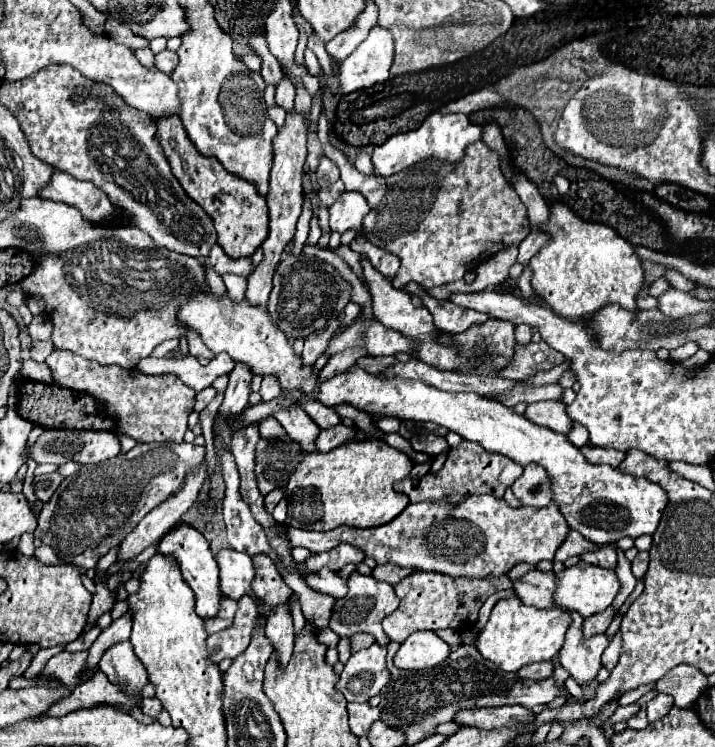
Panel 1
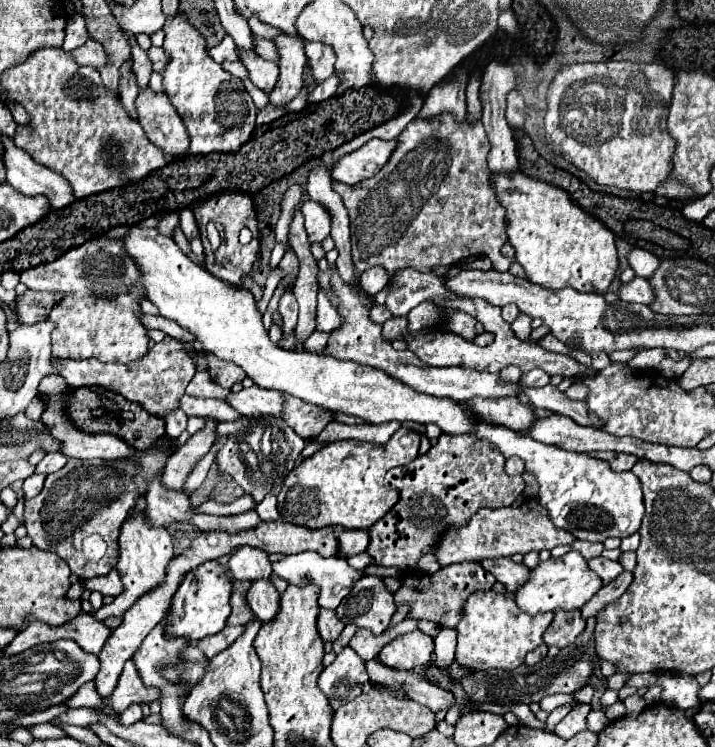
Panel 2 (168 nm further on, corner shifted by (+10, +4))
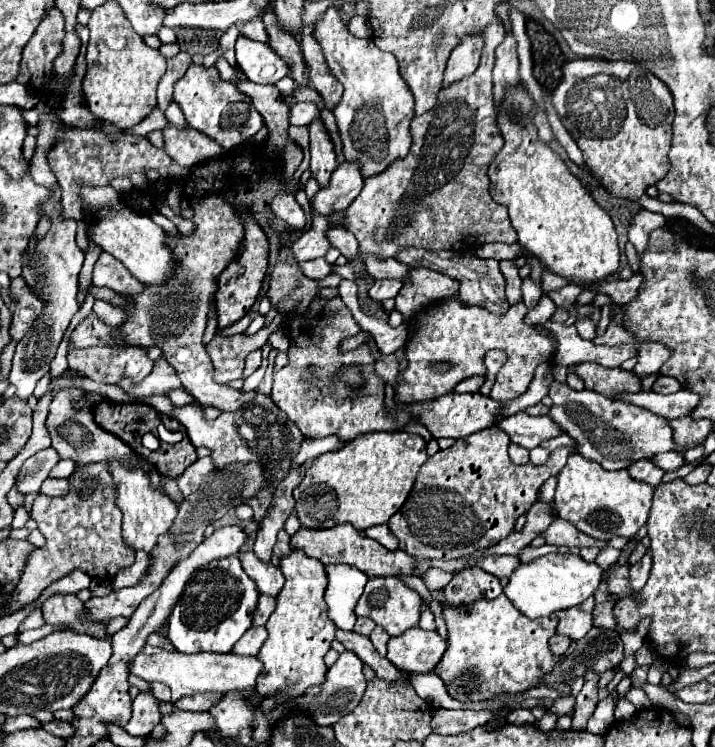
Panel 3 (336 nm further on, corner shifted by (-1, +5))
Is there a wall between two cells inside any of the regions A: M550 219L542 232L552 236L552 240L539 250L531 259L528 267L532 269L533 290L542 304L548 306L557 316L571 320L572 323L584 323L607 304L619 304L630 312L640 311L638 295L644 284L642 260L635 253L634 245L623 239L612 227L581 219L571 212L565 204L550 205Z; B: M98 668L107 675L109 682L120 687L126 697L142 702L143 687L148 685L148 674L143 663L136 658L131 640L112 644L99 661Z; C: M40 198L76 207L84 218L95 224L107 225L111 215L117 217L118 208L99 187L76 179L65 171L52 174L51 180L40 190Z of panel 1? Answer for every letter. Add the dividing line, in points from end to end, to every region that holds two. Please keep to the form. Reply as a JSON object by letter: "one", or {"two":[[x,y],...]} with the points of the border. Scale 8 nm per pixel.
{"A":"one","B":"one","C":"one"}

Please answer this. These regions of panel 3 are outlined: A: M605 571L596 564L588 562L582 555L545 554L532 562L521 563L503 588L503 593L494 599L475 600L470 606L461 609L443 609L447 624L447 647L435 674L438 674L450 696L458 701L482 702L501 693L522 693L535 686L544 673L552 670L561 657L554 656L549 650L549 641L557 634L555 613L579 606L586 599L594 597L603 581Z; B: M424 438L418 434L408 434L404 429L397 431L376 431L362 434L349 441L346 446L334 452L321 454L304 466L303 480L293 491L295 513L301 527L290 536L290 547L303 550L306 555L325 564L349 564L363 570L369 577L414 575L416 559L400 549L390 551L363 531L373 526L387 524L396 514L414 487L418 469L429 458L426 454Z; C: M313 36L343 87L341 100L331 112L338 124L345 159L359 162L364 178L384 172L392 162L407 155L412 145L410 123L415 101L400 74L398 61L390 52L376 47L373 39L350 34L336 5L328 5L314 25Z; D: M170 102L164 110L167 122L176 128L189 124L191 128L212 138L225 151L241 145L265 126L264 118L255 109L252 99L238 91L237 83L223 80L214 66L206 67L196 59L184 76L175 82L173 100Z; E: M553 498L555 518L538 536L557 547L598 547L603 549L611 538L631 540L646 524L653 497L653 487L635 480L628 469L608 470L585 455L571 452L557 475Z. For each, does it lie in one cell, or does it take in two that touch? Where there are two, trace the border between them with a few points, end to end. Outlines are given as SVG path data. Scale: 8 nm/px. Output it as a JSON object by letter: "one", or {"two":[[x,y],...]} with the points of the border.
{"A":{"two":[[503,592],[513,605],[530,618],[553,616]]},"B":{"two":[[301,527],[323,528],[348,522],[356,529],[362,531]]},"C":"one","D":{"two":[[173,99],[181,111],[187,123]]},"E":{"two":[[555,515],[568,519],[581,532],[606,543]]}}

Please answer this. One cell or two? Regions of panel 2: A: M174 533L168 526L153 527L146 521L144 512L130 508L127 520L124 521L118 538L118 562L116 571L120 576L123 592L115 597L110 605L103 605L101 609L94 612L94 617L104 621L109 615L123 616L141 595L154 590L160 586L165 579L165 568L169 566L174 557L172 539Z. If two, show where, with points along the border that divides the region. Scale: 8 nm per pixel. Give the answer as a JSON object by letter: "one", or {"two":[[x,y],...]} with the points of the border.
{"A":"one"}

